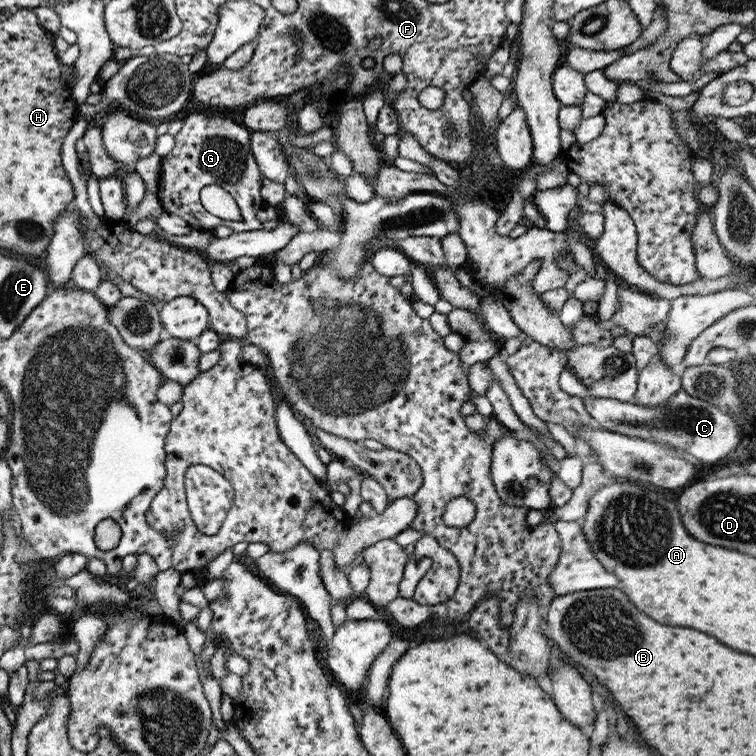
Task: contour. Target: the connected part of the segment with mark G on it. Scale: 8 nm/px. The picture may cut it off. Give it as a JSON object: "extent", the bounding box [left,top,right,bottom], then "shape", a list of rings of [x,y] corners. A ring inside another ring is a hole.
{"extent":[158,113,268,233],"shape":[[[194,113],[182,120],[181,129],[173,138],[173,147],[159,161],[158,197],[164,212],[175,214],[187,222],[192,229],[202,228],[211,232],[215,226],[227,226],[234,233],[260,228],[256,210],[268,206],[261,199],[262,174],[249,150],[250,130],[227,118],[215,118],[209,114]],[[215,184],[231,196],[240,218],[223,220],[209,214],[200,204],[201,188]]]}

